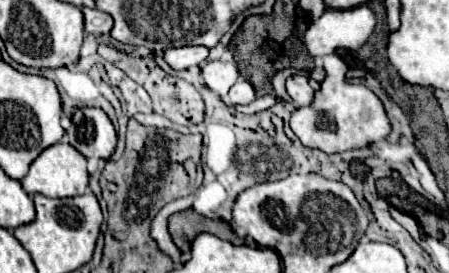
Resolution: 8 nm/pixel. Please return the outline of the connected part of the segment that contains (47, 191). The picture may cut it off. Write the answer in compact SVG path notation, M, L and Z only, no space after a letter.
M57 142L57 146L49 146L49 150L43 150L31 164L27 176L21 180L23 190L33 196L33 194L43 194L47 198L69 198L69 196L79 196L87 190L89 184L89 174L87 174L87 160L83 154L77 154L73 146L65 142Z

